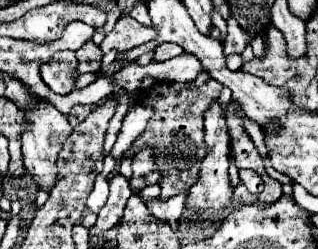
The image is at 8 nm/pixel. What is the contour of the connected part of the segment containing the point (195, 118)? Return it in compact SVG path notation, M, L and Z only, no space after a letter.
M211 79L201 89L187 89L181 83L157 83L145 93L145 103L155 107L155 115L151 117L147 129L143 135L135 141L135 145L141 149L143 145L149 145L157 157L159 171L163 171L161 185L161 199L169 199L173 195L179 195L183 189L189 189L195 183L195 177L199 173L199 161L203 161L203 153L207 153L203 145L203 121L205 111L219 99L219 93L223 91L223 85L219 85L215 79Z

